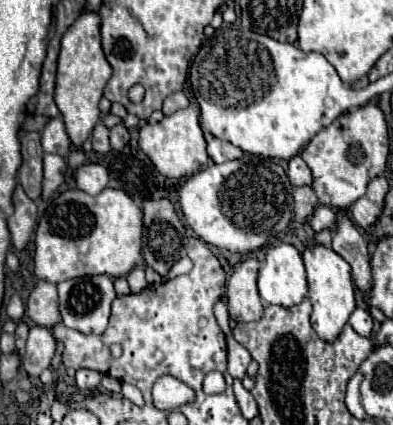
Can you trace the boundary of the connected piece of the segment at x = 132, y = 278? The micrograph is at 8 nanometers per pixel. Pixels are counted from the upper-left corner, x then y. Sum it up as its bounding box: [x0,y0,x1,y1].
[126,267,148,293]

